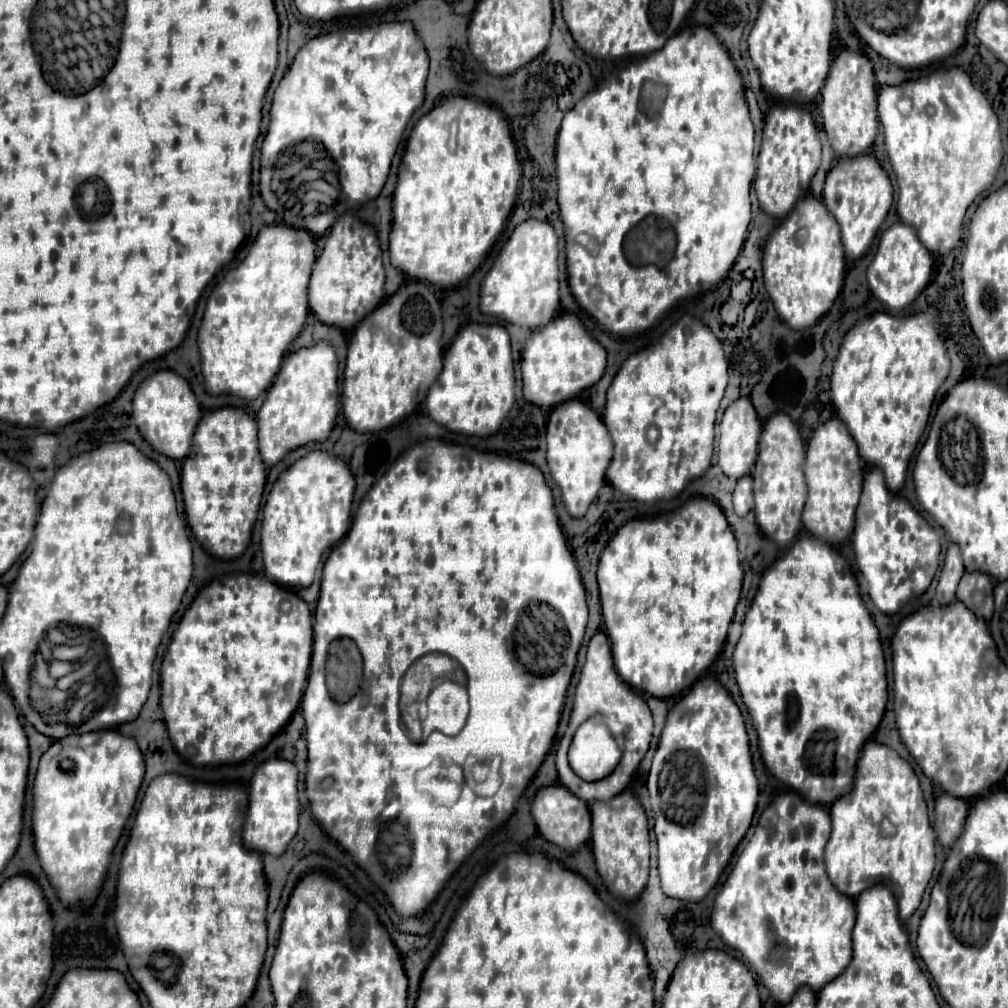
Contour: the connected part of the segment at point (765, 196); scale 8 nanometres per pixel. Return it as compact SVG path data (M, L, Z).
M794 104L772 106L764 120L762 146L758 152L758 170L754 178L754 190L760 208L776 218L786 216L796 200L808 190L812 176L820 166L820 138L814 118L808 110Z

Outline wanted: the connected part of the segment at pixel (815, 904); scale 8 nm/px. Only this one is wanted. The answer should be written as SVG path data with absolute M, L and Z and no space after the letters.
M798 792L778 794L762 812L754 836L738 856L728 880L714 900L710 916L712 928L728 946L744 954L762 984L780 1004L786 1004L804 984L818 992L824 984L834 980L834 976L842 974L852 960L850 932L854 928L854 902L850 896L842 896L826 876L824 848L828 838L830 814L822 804L810 804L802 800Z

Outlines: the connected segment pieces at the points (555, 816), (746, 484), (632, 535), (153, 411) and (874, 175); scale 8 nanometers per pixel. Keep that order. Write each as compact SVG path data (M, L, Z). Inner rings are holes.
M550 784L544 788L538 788L534 800L532 800L532 816L540 830L540 834L564 850L576 850L580 844L584 844L590 838L590 808L588 802L574 796L564 784Z
M742 476L736 482L734 488L734 510L738 516L746 516L754 508L754 498L752 498L752 476Z
M692 496L688 502L684 502L675 511L654 518L645 517L640 518L640 520L628 520L622 528L618 528L618 532L606 544L606 548L604 548L602 556L600 556L600 562L598 562L598 587L600 602L602 602L602 616L604 616L606 634L608 634L610 644L612 644L612 656L614 656L616 672L632 688L648 692L648 694L658 696L658 698L668 698L668 696L676 696L676 694L684 692L714 662L714 658L718 656L718 652L724 646L728 626L732 622L734 608L738 604L740 590L742 590L742 568L740 568L740 562L738 562L736 538L734 538L734 534L730 530L730 524L728 524L722 508L714 500L710 500L706 496Z
M160 370L156 372L156 376L150 376L144 382L140 382L140 386L136 388L134 420L146 442L150 442L158 452L174 460L182 460L190 450L190 440L200 420L200 404L190 384L182 376L170 370Z
M872 154L854 156L854 160L838 160L824 182L822 202L836 218L842 234L842 244L848 258L860 258L870 248L874 234L884 222L890 206L892 206L892 184L888 174L882 170L878 160Z

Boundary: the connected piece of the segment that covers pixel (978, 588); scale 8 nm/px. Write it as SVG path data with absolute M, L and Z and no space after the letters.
M964 572L958 584L958 600L962 600L974 614L990 620L994 600L992 600L994 580L986 576L986 572Z

